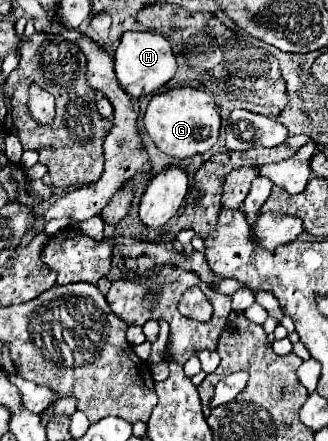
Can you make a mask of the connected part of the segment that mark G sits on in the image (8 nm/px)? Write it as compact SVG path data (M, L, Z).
M172 88L156 92L144 112L144 130L150 140L166 154L174 158L188 158L192 154L204 154L218 140L220 114L214 98L196 88Z

